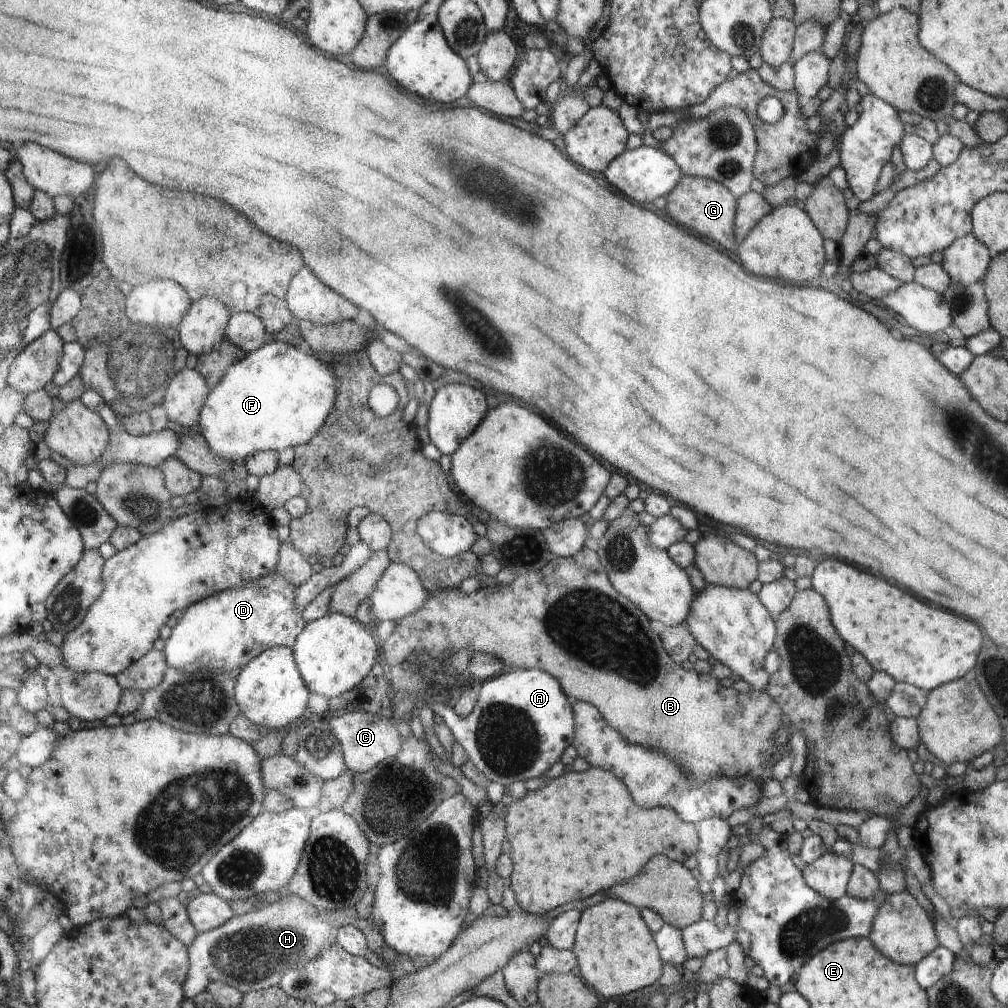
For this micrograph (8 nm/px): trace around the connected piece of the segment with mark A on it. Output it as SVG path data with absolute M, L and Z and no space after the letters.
M515 669L515 670L505 670L502 674L491 677L490 679L483 680L482 687L478 696L478 701L475 704L474 710L466 716L466 718L460 718L455 712L452 705L445 705L440 702L435 702L433 697L426 695L420 696L423 698L423 704L427 704L434 714L442 717L444 724L450 728L450 731L454 735L455 740L460 743L460 746L464 748L468 758L472 761L472 764L482 772L488 778L489 781L498 782L498 784L503 784L504 786L510 786L513 782L526 781L529 778L538 778L542 776L552 764L556 764L562 756L562 752L568 748L573 742L573 738L576 736L574 734L574 727L576 726L576 715L572 714L572 706L568 702L568 698L564 696L562 692L563 687L558 679L555 679L553 675L548 674L542 670L538 669Z

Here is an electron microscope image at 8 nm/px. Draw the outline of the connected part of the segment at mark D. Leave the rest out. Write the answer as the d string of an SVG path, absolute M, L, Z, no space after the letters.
M270 572L254 582L244 582L242 588L218 592L194 604L166 640L164 651L170 667L192 674L200 670L235 673L270 647L292 648L306 624L294 604L296 590L283 576Z

